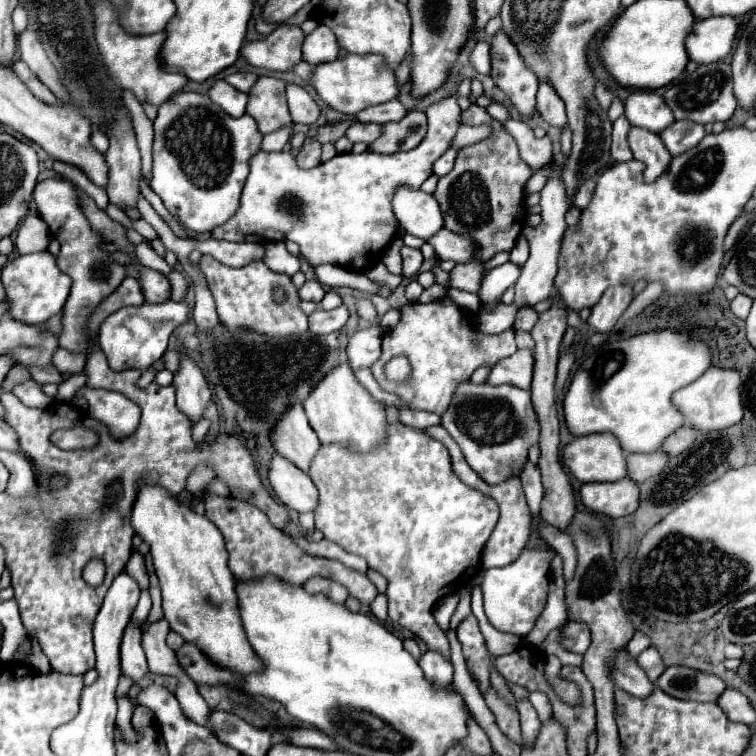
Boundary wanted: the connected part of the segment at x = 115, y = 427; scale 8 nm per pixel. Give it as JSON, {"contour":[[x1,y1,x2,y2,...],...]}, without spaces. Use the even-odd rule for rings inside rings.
{"contour":[[81,389,79,393,89,401,89,415,101,421,111,437,125,439,139,427,141,411,125,395,107,389]]}

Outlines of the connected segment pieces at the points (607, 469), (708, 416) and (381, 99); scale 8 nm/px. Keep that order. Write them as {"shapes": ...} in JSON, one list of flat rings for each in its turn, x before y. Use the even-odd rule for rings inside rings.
{"shapes":[[[611,433,577,437,563,447,563,465,579,483,619,481,625,477,625,453]],[[709,367,697,381,679,389,671,401,677,407,677,411,683,413,683,417,687,419,687,423,693,429,703,431,703,433,721,431,721,429,727,429,731,425,739,423,743,417,743,403,741,403,739,385,741,385,741,379,739,379,737,371]],[[347,53,341,59,335,59,329,63,317,63,311,67,309,85,331,109,345,115,355,115,357,111,369,105,379,105,399,95,395,73,383,65,383,59,379,59,379,55,361,57,361,55]]]}

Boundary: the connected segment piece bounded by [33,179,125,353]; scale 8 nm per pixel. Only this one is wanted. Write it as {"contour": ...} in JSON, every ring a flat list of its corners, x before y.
{"contour":[[45,179,39,181,33,193,37,213,47,223,51,235,61,243,61,255,57,259,57,265,63,273,67,273,73,279,71,295,65,303,63,311,63,337,61,347,71,353,87,353,91,349,89,333,85,329,87,317,99,305,103,297,107,297,111,291,115,291,121,281,125,279,125,267,119,263,113,263,107,251,101,251,97,245,103,241,99,235,93,233,87,219,81,213,79,199,75,195,75,185,65,179]]}

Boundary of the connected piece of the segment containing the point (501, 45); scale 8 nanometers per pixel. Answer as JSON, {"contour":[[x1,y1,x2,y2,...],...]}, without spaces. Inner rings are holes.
{"contour":[[503,31,491,37,491,77,521,113,533,113,537,75,525,65,515,43]]}

